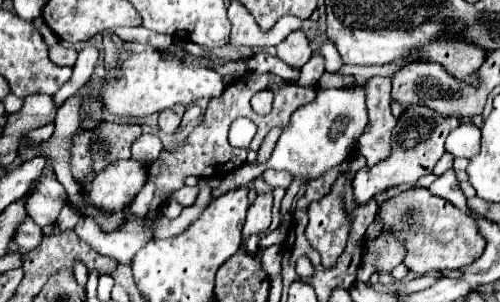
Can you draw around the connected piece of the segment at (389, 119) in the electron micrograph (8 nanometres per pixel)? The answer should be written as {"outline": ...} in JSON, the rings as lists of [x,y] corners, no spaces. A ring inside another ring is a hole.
{"outline":[[[373,76],[365,82],[365,102],[369,110],[371,130],[359,138],[359,152],[367,158],[367,166],[385,160],[391,152],[391,130],[395,116],[391,114],[391,78]]]}

